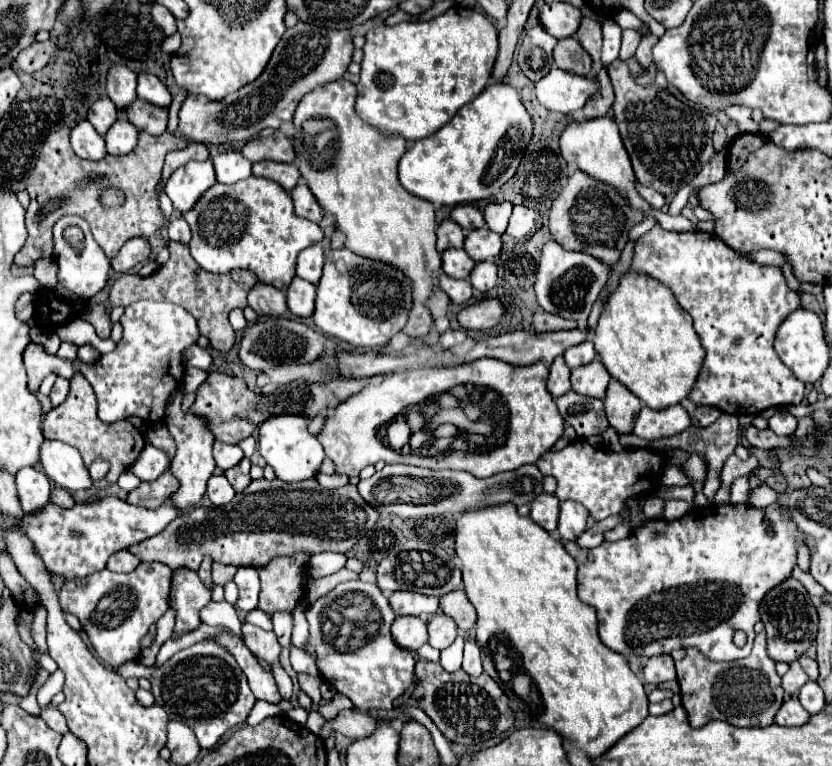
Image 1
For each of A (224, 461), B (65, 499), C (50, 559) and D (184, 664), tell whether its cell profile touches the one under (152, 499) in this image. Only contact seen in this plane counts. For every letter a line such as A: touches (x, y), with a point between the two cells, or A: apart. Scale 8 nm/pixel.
A: apart
B: apart
C: touches (144, 507)
D: apart

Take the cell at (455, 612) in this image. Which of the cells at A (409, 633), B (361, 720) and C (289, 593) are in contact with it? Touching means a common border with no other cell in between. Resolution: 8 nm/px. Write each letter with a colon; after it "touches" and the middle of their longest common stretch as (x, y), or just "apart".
A: apart
B: apart
C: apart

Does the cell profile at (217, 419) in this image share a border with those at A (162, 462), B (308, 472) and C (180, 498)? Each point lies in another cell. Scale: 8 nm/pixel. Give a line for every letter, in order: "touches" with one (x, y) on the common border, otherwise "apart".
A: apart
B: touches (284, 413)
C: touches (206, 422)

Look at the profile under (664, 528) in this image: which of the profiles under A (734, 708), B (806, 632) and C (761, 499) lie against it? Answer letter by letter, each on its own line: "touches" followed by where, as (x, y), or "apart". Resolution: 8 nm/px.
A: touches (722, 661)
B: touches (767, 593)
C: touches (760, 507)

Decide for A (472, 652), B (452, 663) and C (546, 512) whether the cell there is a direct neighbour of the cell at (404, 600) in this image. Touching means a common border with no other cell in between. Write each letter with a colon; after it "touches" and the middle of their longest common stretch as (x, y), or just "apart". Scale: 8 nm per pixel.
A: apart
B: apart
C: apart

